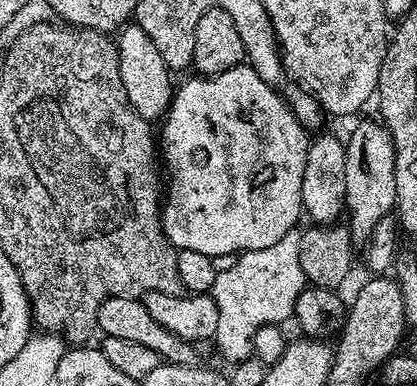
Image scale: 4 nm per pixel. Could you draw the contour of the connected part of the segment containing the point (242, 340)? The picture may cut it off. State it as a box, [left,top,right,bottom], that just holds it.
[211,229,303,363]

